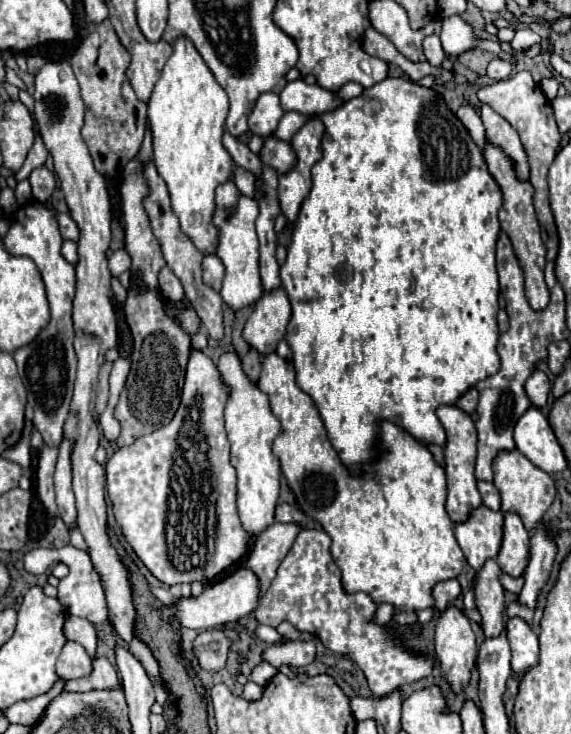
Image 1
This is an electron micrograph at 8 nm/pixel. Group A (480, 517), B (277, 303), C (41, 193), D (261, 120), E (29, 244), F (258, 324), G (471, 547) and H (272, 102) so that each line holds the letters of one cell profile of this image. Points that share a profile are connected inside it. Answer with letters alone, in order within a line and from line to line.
A G
B F
C
D H
E

